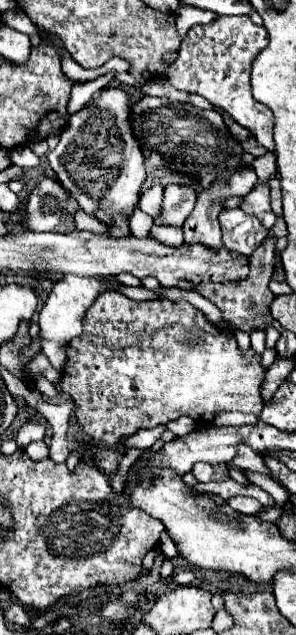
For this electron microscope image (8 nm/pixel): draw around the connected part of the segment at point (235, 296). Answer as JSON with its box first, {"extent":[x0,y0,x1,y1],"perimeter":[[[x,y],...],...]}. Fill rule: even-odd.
{"extent":[197,237,277,331],"perimeter":[[[267,237],[263,241],[263,245],[259,245],[253,255],[249,257],[249,277],[239,281],[239,283],[201,283],[197,287],[197,291],[213,301],[221,311],[223,311],[223,317],[225,321],[229,323],[229,329],[241,329],[241,331],[251,331],[251,329],[265,329],[267,323],[273,321],[271,313],[269,313],[269,305],[273,301],[273,293],[269,291],[269,281],[271,281],[271,275],[273,275],[273,269],[275,269],[275,243],[277,239],[275,237]]]}

